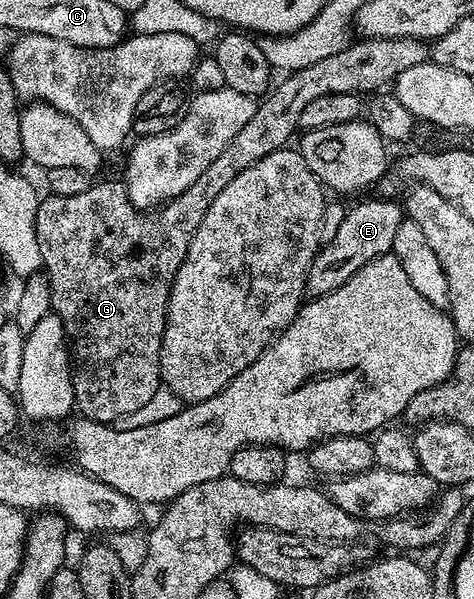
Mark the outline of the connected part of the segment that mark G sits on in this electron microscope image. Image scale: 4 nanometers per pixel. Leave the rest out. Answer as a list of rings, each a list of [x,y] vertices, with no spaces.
[[[371,37],[368,39],[357,39],[350,43],[343,51],[339,51],[335,55],[327,55],[327,59],[319,59],[319,63],[311,63],[311,67],[303,67],[294,73],[286,73],[280,79],[281,82],[274,84],[269,92],[260,98],[255,115],[251,115],[251,120],[240,129],[239,135],[235,135],[235,139],[231,139],[231,143],[227,143],[227,147],[223,147],[223,155],[219,155],[219,159],[215,159],[215,163],[211,163],[211,167],[207,167],[207,171],[203,171],[203,175],[199,175],[199,179],[195,179],[195,183],[191,183],[191,187],[187,187],[187,191],[183,191],[183,195],[179,195],[175,199],[166,201],[164,205],[150,209],[136,209],[131,203],[128,193],[125,192],[124,180],[117,181],[101,181],[91,183],[87,187],[87,191],[83,191],[79,195],[67,195],[66,197],[55,197],[45,195],[37,202],[37,214],[35,215],[35,235],[39,243],[39,255],[43,272],[49,280],[51,287],[51,303],[53,304],[52,312],[56,313],[57,318],[63,323],[65,335],[69,342],[69,351],[71,354],[71,368],[73,370],[73,403],[76,412],[80,416],[98,421],[104,425],[113,425],[117,423],[121,417],[129,416],[132,412],[138,411],[145,403],[150,402],[151,397],[155,395],[157,389],[162,388],[161,380],[161,344],[163,343],[163,331],[165,330],[165,320],[167,319],[167,307],[169,306],[169,296],[171,295],[171,287],[175,283],[175,275],[179,271],[179,267],[185,261],[187,255],[187,247],[191,247],[191,239],[195,235],[195,231],[199,227],[199,223],[203,223],[203,215],[207,215],[207,207],[211,207],[211,203],[215,203],[215,198],[219,195],[219,191],[223,191],[223,187],[227,187],[227,183],[231,183],[231,179],[235,179],[235,175],[239,175],[239,171],[247,171],[247,167],[251,167],[255,163],[259,163],[259,159],[263,159],[267,155],[271,155],[275,150],[288,146],[289,141],[299,129],[299,115],[303,115],[303,110],[311,103],[311,99],[319,99],[322,95],[347,95],[355,93],[358,95],[376,94],[384,85],[392,86],[399,75],[403,75],[403,71],[408,71],[410,67],[415,67],[419,63],[430,60],[431,53],[427,48],[426,42],[416,41],[410,37],[403,39],[379,39]]]

